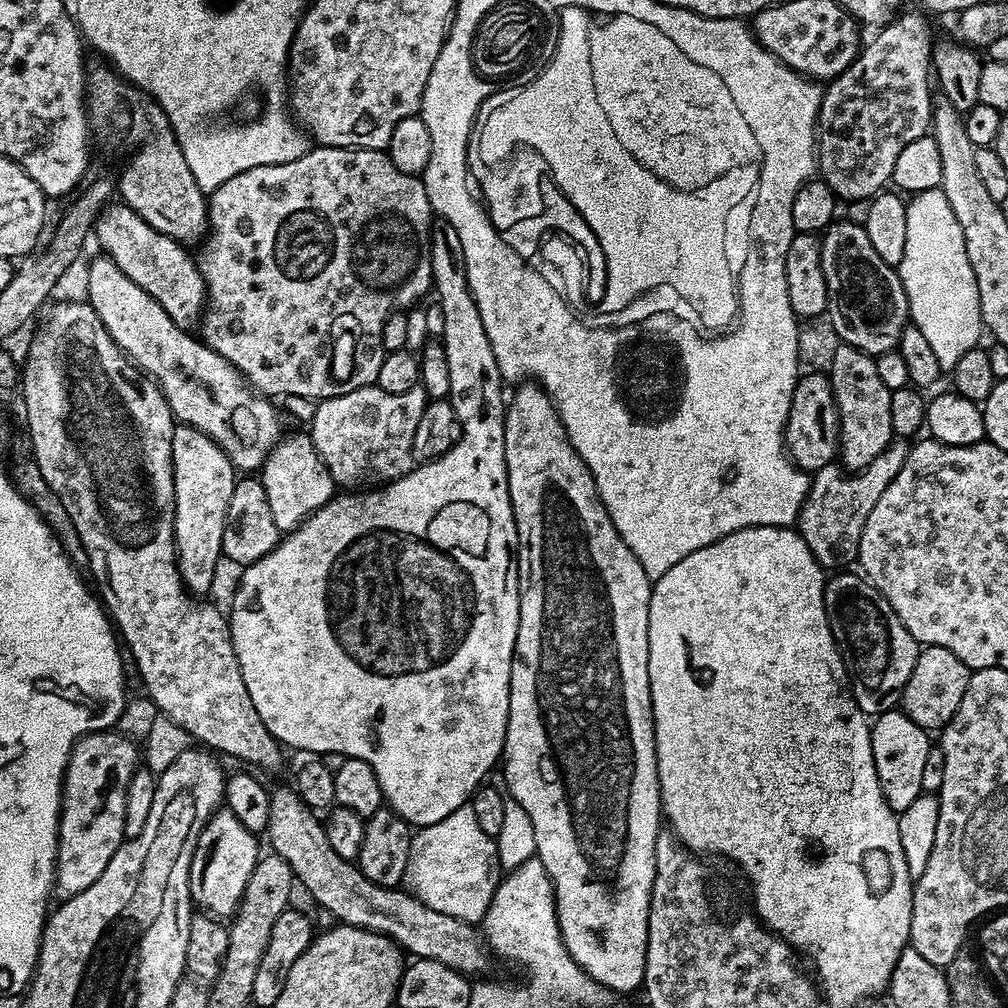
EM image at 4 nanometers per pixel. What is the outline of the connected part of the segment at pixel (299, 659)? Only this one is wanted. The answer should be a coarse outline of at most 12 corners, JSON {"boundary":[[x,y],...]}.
{"boundary":[[432,221],[445,456],[247,565],[234,654],[289,749],[440,822],[503,757],[506,381]]}

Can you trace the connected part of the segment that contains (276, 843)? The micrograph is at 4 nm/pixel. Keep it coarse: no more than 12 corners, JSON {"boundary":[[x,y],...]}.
{"boundary":[[295,787],[271,789],[267,836],[339,923],[469,978],[490,949],[471,923],[370,882],[332,849]]}

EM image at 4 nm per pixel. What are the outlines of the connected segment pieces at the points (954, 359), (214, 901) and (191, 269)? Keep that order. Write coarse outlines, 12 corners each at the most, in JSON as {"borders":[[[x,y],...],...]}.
{"borders":[[[939,188],[907,201],[898,265],[942,370],[981,343],[962,226]],[[227,806],[188,871],[192,903],[231,918],[262,855]],[[123,202],[94,240],[178,327],[206,307],[200,265]]]}

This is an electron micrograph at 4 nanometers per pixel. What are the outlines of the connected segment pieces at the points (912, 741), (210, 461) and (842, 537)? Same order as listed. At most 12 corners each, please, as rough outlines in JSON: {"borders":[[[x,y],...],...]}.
{"borders":[[[902,710],[871,725],[882,794],[899,814],[924,792],[929,733]],[[189,424],[172,429],[176,567],[208,594],[238,479]],[[909,445],[811,473],[800,537],[825,570],[857,563],[862,526]]]}

